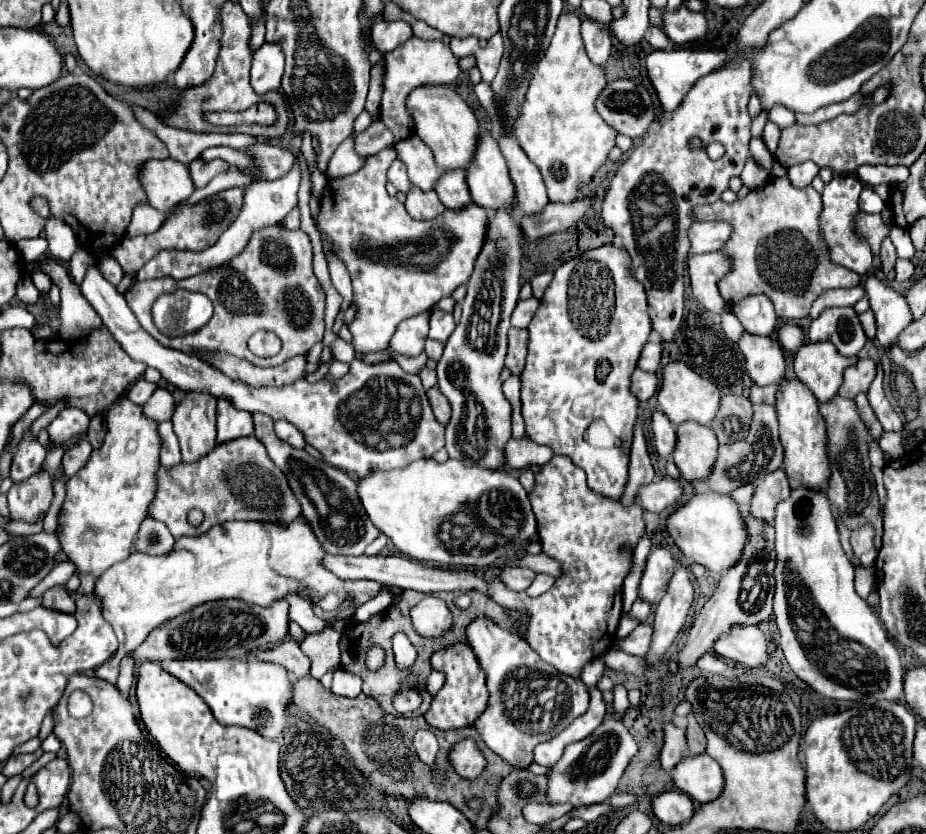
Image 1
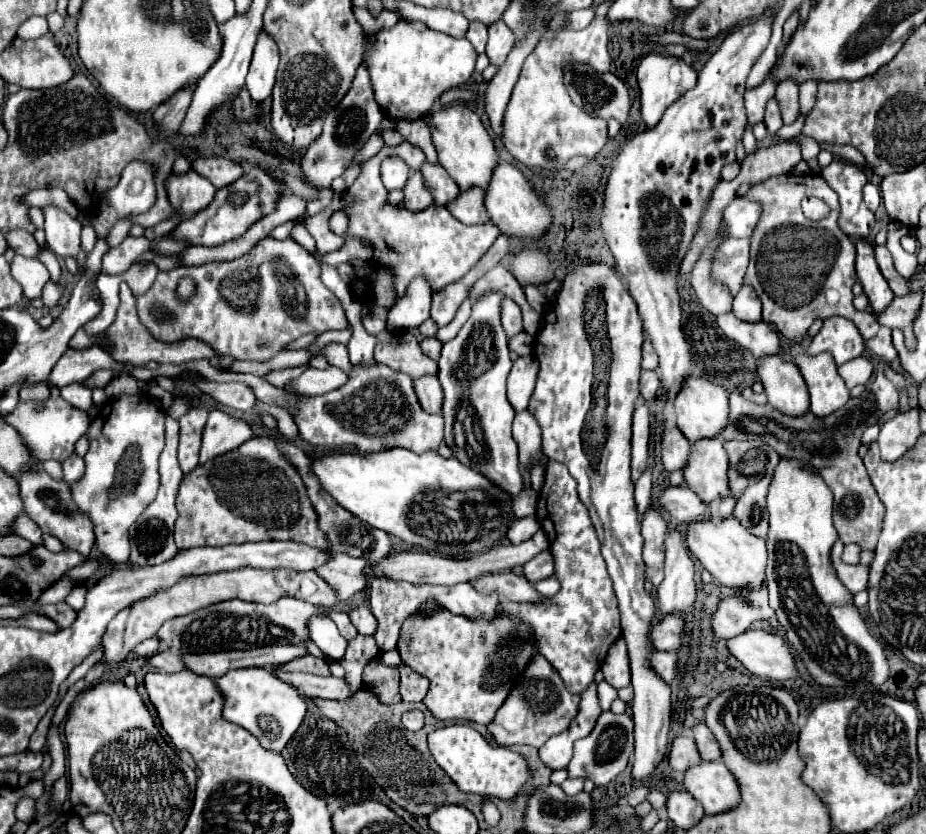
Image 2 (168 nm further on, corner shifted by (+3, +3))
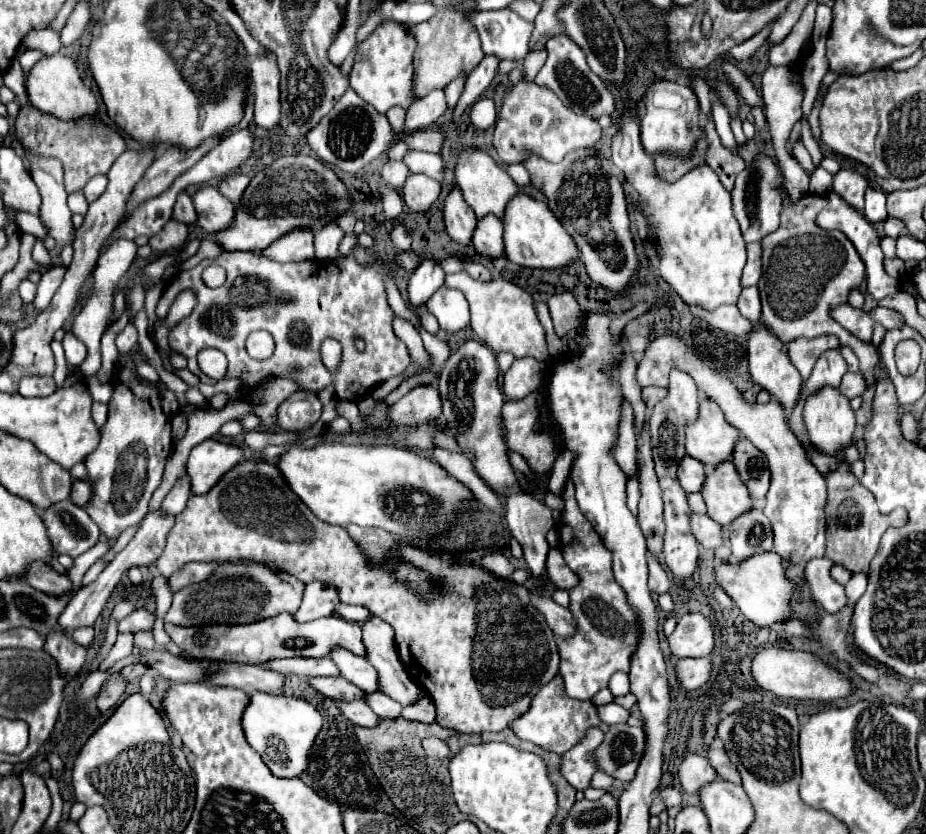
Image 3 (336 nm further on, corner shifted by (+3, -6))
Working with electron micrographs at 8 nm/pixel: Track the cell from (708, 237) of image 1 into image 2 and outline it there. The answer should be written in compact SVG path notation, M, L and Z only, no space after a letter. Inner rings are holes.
M737 196L723 212L723 234L727 238L749 238L759 216L761 206Z

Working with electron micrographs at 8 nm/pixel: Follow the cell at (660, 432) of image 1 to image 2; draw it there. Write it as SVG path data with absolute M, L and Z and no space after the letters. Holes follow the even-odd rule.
M665 428L661 434L661 460L667 472L683 470L689 456L689 440L679 428Z

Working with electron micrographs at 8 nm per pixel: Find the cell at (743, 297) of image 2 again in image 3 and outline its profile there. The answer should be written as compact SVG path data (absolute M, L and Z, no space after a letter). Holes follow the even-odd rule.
M747 287L743 289L737 307L743 317L747 317L751 323L757 323L761 319L761 301L759 301L759 291L757 287Z

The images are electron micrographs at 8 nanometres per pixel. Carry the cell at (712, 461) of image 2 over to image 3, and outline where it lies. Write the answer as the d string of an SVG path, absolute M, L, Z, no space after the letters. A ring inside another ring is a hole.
M731 461L717 467L707 467L703 499L707 503L707 515L723 527L737 519L737 515L753 509L749 489L739 479Z

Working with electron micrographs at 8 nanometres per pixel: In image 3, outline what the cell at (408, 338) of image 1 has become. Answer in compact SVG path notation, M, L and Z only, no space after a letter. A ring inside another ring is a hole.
M423 255L421 265L411 275L407 287L411 307L421 309L429 299L429 295L433 295L433 291L437 291L443 283L445 283L445 271L441 269L441 265L437 265L437 261L431 255Z

